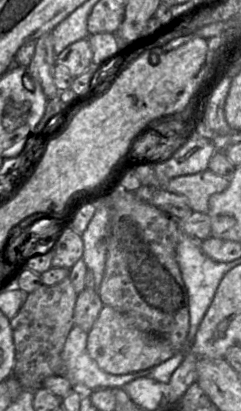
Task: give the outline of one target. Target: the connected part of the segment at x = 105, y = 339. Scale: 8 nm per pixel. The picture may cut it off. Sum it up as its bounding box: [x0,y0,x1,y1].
[88,305,175,375]

